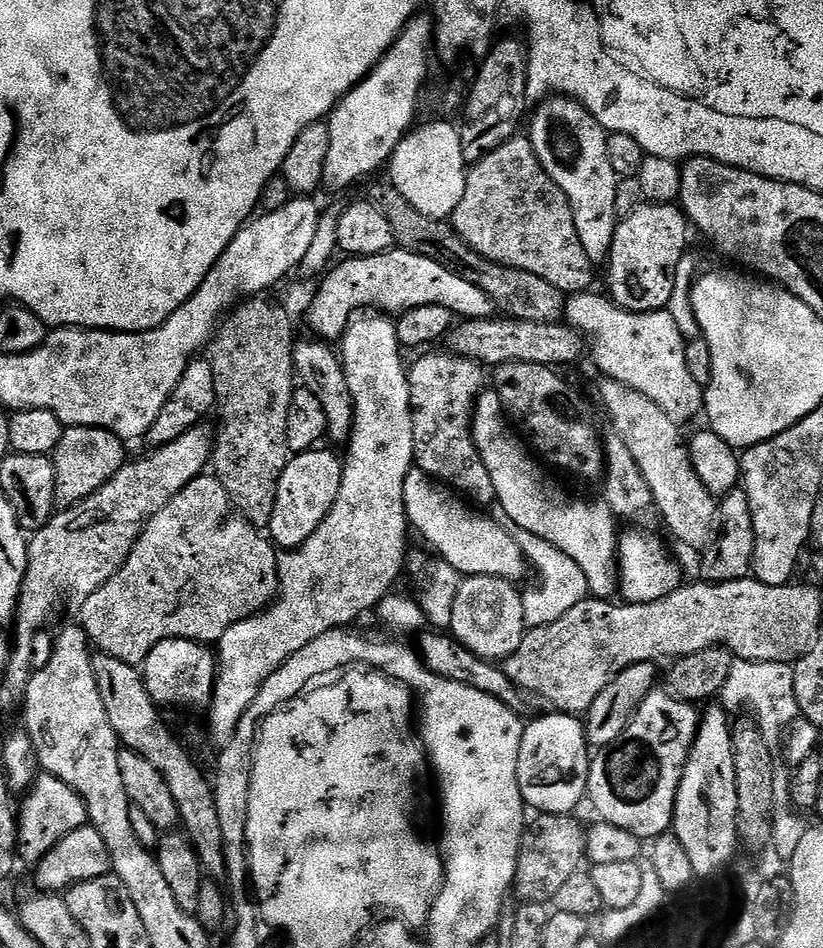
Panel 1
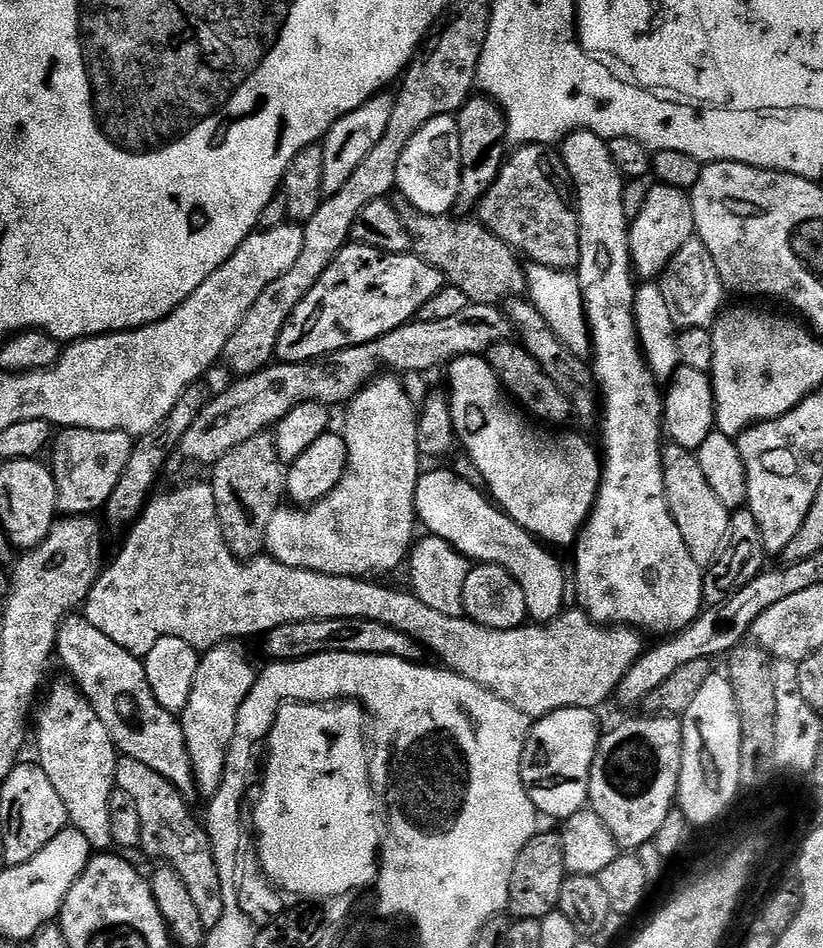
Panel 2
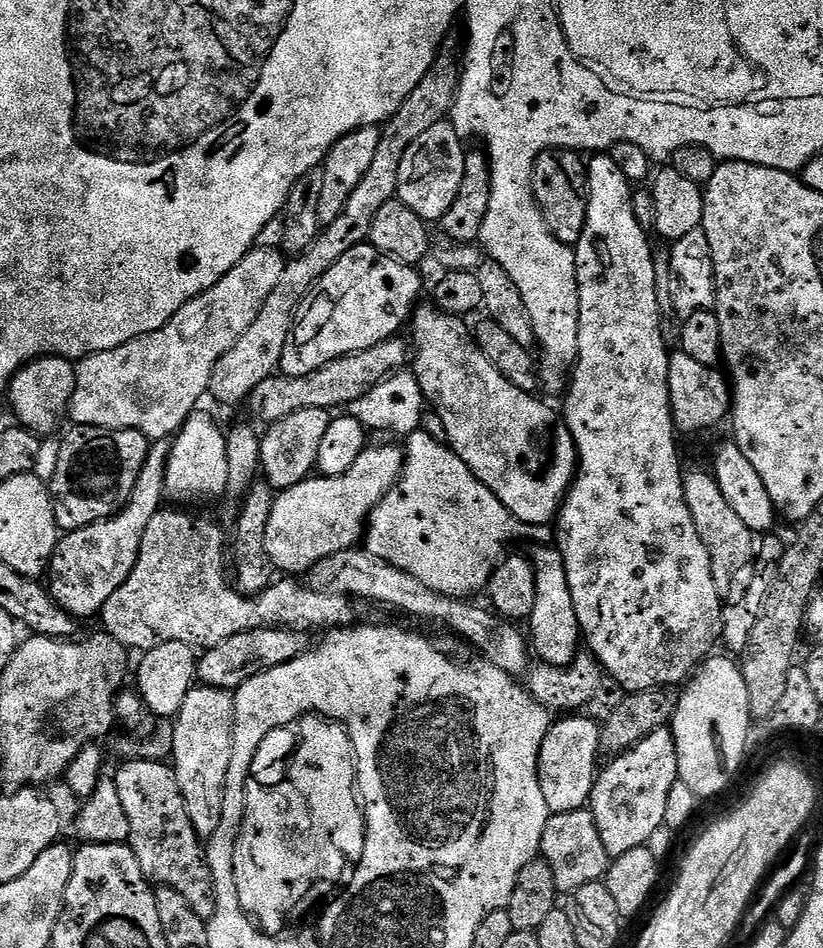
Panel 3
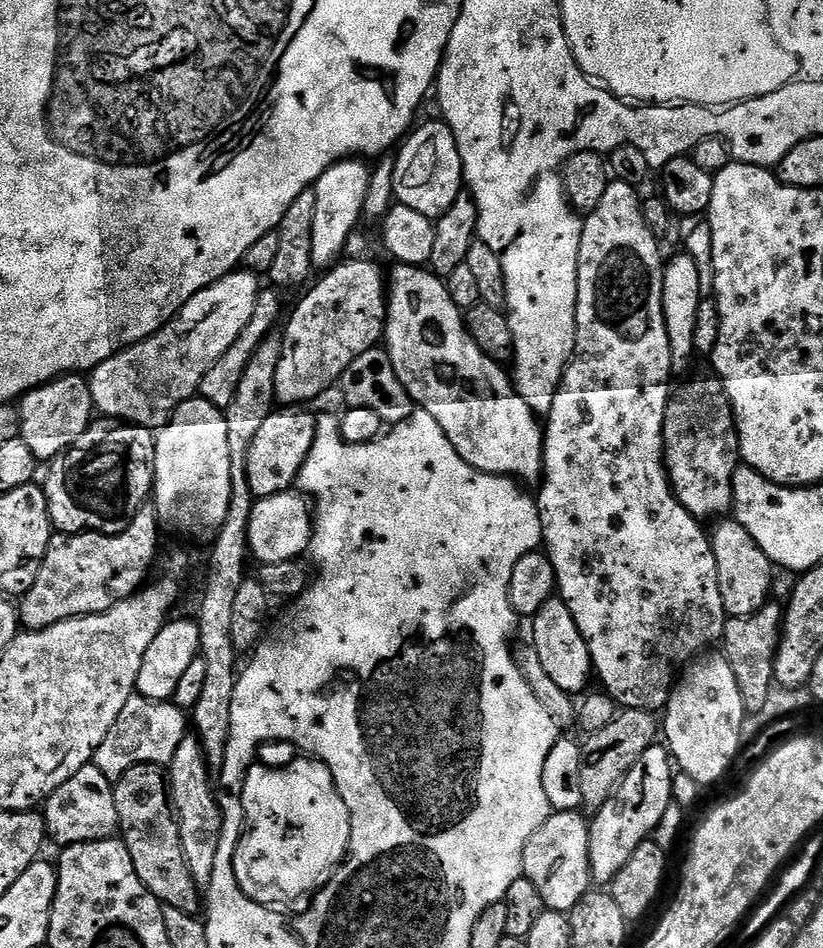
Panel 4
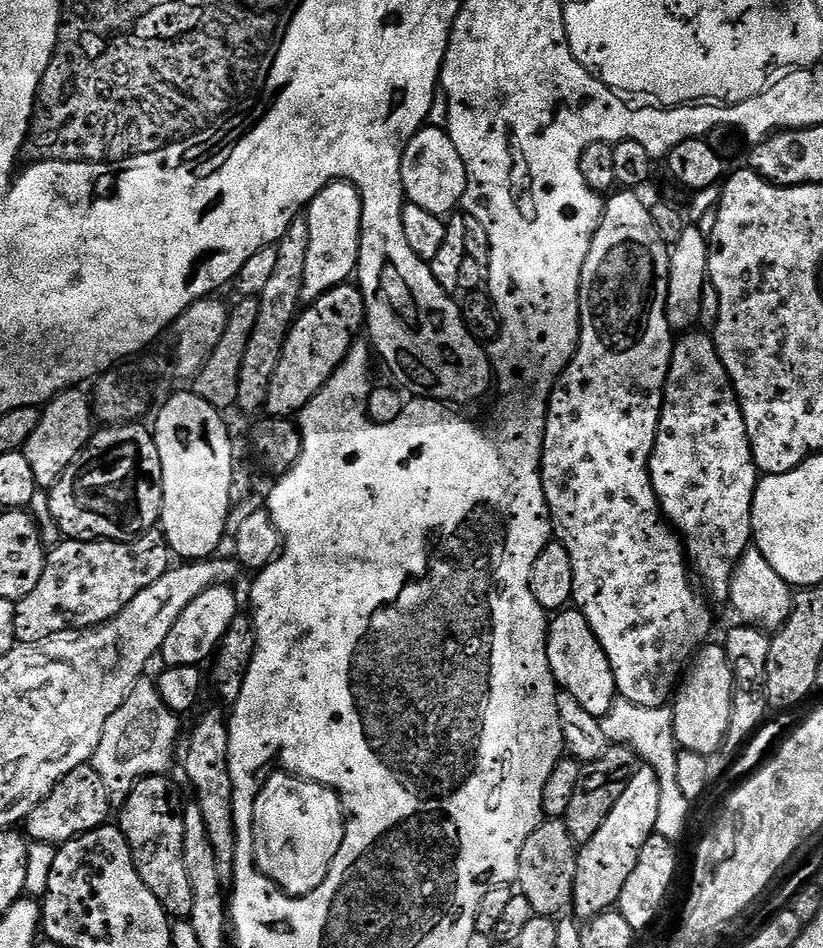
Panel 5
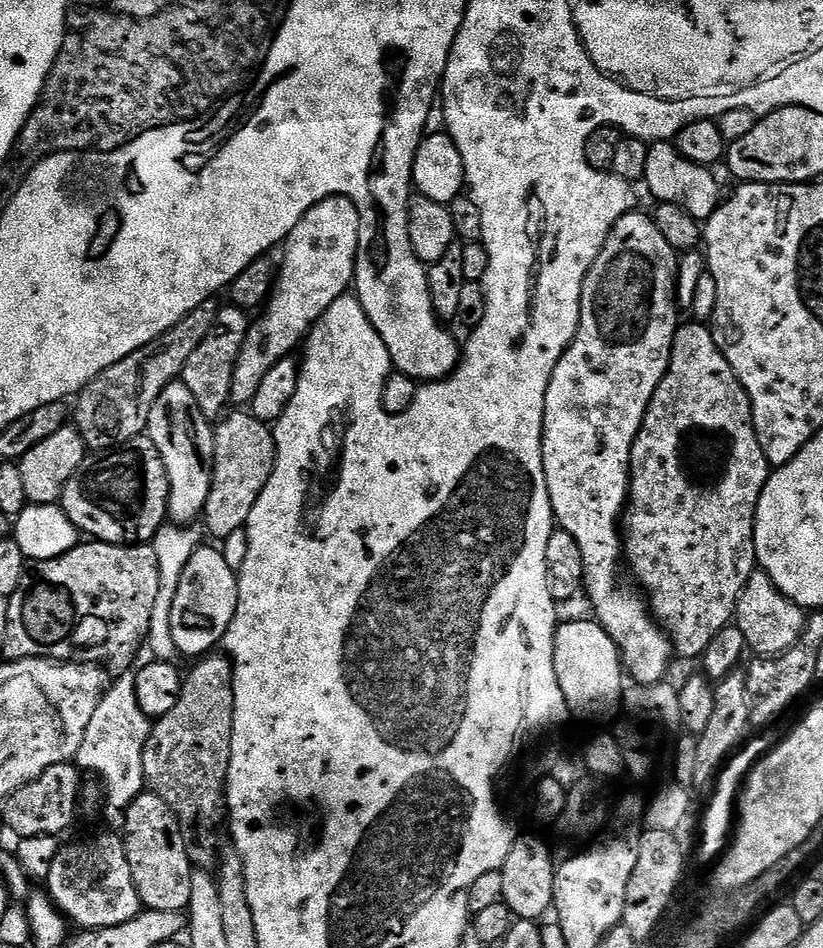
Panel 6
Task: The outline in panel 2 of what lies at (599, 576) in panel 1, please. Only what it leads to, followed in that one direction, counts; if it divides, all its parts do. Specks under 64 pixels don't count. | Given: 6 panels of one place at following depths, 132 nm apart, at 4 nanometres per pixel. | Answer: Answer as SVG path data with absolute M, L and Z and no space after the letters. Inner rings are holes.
M459 356L447 365L447 372L446 388L450 393L456 439L459 447L482 472L491 499L500 511L505 512L511 520L518 522L518 526L522 526L545 545L555 546L557 549L564 548L567 544L568 547L575 545L600 494L602 456L597 445L595 448L586 437L579 436L576 432L564 432L561 436L555 436L552 433L555 431L533 423L506 395L504 385L484 356Z

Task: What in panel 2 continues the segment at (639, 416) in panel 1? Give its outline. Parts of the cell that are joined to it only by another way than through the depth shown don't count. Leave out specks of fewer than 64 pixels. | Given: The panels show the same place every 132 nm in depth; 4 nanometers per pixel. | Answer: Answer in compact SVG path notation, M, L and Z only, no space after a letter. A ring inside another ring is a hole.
M669 443L664 450L664 485L670 514L674 514L678 530L682 530L682 539L686 541L686 550L690 550L690 558L694 558L701 569L708 570L723 554L724 547L730 544L732 512L722 506L721 500L714 495L710 482L706 482L695 451L688 451L674 443Z

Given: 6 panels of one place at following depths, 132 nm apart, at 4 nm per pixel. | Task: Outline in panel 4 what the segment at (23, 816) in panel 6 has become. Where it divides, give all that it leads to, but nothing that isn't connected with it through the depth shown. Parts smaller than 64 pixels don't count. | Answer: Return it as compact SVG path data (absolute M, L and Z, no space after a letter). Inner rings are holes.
M94 763L78 770L74 778L62 782L58 790L49 794L42 805L42 815L47 839L59 846L107 840L117 835L120 826L118 806L114 806L114 784Z

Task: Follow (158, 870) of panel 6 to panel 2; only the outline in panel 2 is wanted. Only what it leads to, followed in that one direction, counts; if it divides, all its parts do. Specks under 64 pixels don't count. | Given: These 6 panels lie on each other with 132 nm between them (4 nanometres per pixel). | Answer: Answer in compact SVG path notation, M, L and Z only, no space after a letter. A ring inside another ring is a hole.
M120 756L116 762L116 787L130 794L134 807L142 821L142 842L139 851L145 852L152 860L160 860L161 865L173 868L190 890L190 895L202 917L202 926L214 930L224 916L222 902L222 881L218 878L218 866L214 866L214 850L210 846L208 831L199 819L192 817L189 801L179 793L162 774L150 770L134 758Z

